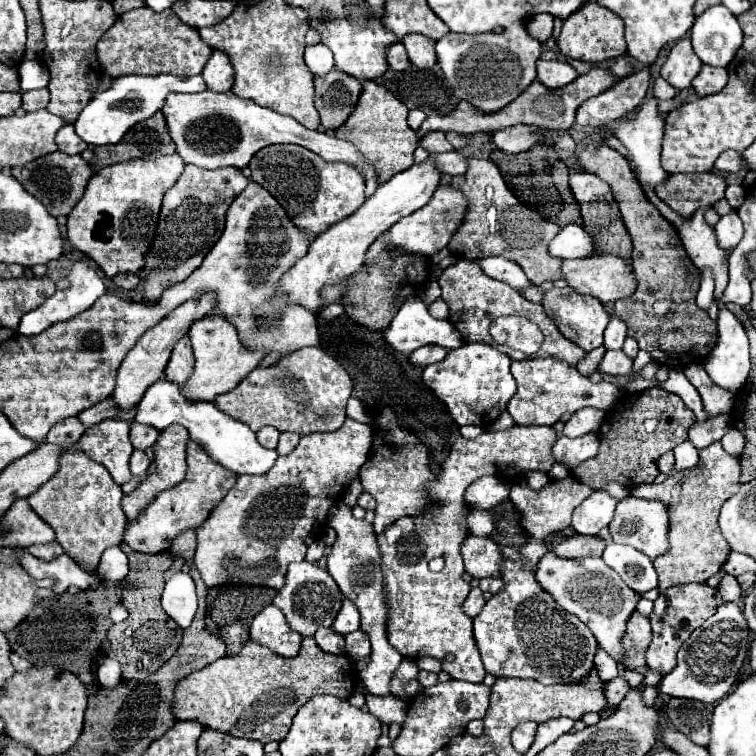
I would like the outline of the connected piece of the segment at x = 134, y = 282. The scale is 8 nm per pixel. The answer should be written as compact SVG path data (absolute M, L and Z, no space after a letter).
M120 272L120 274L116 274L116 276L112 278L112 282L114 282L116 286L120 286L120 288L132 290L132 288L136 288L136 286L140 284L140 278L138 278L138 274L130 274L130 272Z

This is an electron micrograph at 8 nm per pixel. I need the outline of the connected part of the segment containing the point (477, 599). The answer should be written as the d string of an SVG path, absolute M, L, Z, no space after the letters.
M472 588L470 594L468 594L468 598L466 598L466 602L464 602L464 610L470 612L470 616L474 618L474 616L482 610L482 606L484 606L482 590L480 590L480 588Z

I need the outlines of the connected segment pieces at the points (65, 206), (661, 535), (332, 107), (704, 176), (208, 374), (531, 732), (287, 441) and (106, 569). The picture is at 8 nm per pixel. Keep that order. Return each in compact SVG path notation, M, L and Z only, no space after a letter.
M52 152L46 154L38 160L32 160L24 166L16 166L10 170L10 174L24 186L26 192L30 192L34 198L38 198L52 216L68 216L70 210L76 206L76 202L82 198L86 184L92 176L92 168L88 162L82 160L82 156L70 156L62 152Z
M624 498L618 502L616 512L614 512L614 520L610 522L610 534L612 540L618 544L630 544L636 550L644 552L648 558L656 558L658 554L664 554L668 550L668 514L664 510L662 502L656 500L642 500L642 498Z
M330 70L324 76L314 78L316 88L316 110L320 114L322 126L326 130L336 130L354 112L358 98L362 94L362 82L342 74L340 70Z
M694 172L668 176L668 180L656 188L656 194L678 214L690 216L700 206L712 206L724 198L724 190L726 180L718 176L718 172Z
M218 312L212 318L196 320L190 326L188 336L192 340L192 350L196 358L192 376L180 388L180 394L188 402L214 402L216 396L230 392L234 386L238 386L238 382L246 378L262 360L262 354L254 354L252 350L246 350L242 346L234 326L230 326L230 322L226 322L226 318L222 318Z
M524 722L519 724L511 733L511 742L514 749L520 753L528 752L528 748L534 744L536 738L536 722Z
M282 432L282 434L280 434L280 442L278 442L276 452L278 452L280 456L288 454L288 450L290 450L290 448L294 448L294 446L298 444L298 440L300 440L300 436L298 436L298 434L294 434L294 432Z
M110 548L102 556L102 578L122 580L128 574L128 558L120 548Z

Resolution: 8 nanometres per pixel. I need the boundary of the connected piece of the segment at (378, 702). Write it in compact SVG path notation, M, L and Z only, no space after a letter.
M364 692L364 694L366 694L366 706L368 706L370 714L374 714L382 724L404 726L406 708L408 708L408 704L404 700L396 700L394 696L372 696L368 692Z

